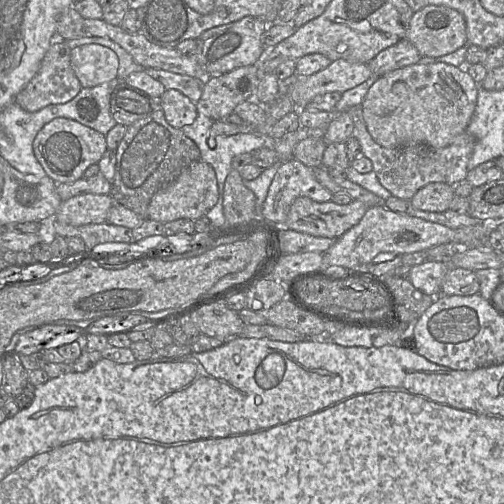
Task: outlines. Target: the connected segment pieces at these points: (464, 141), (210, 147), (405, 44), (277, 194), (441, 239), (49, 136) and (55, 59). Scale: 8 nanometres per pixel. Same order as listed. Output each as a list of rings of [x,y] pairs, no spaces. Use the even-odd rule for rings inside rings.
[[[362,106],[352,107],[346,112],[351,115],[354,123],[352,136],[359,141],[362,154],[371,160],[373,171],[376,173],[379,182],[392,195],[410,200],[420,188],[430,182],[444,182],[451,185],[466,179],[468,161],[475,145],[474,137],[467,131],[459,134],[450,145],[443,148],[433,148],[425,144],[385,148],[376,143],[369,134],[363,117]]]
[[[198,114],[197,118],[191,125],[184,126],[181,130],[198,146],[201,160],[211,165],[216,173],[218,200],[216,205],[207,212],[206,217],[209,219],[213,227],[215,226],[220,230],[224,229],[225,224],[225,217],[223,214],[224,183],[231,170],[231,162],[233,158],[243,153],[250,153],[258,148],[270,146],[270,141],[272,141],[272,139],[270,139],[269,136],[262,136],[254,131],[240,132],[231,136],[217,135],[214,137],[210,135],[210,129],[213,122],[212,119]]]
[[[406,38],[379,52],[368,65],[372,75],[381,77],[388,72],[416,64],[421,58],[416,47]]]
[[[291,159],[279,167],[269,186],[262,208],[266,224],[275,230],[278,223],[284,224],[292,202],[299,196],[328,202],[333,193],[316,179],[313,168]]]
[[[383,205],[369,207],[362,219],[323,253],[321,268],[316,272],[329,274],[334,269],[353,271],[360,269],[361,265],[370,262],[382,252],[406,254],[444,244],[457,243],[473,245],[475,242],[485,242],[486,228],[477,223],[473,226],[450,228],[439,223],[430,222],[422,218],[404,213],[391,211]]]
[[[68,118],[53,119],[38,132],[33,141],[37,161],[55,184],[72,183],[82,178],[85,170],[97,164],[106,151],[105,135]]]
[[[58,34],[47,53],[40,68],[31,81],[15,96],[14,103],[28,112],[36,112],[50,104],[64,104],[81,91],[82,86],[76,77],[70,61],[71,49]]]

